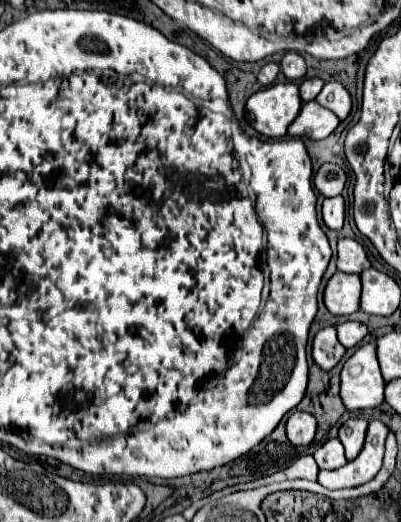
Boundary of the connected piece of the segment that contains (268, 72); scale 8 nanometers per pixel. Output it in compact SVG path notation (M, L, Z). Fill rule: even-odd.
M267 63L267 65L261 67L257 79L259 79L261 85L271 85L271 83L275 81L277 73L279 73L279 65L277 65L277 63Z

